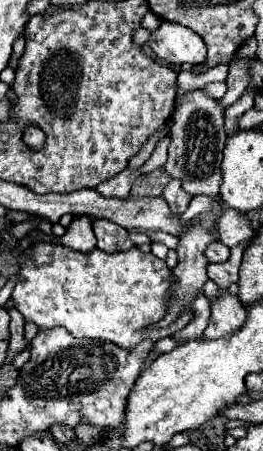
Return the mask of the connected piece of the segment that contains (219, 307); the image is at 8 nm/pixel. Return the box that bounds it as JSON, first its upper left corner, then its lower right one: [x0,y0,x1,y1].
[203,289,247,339]

